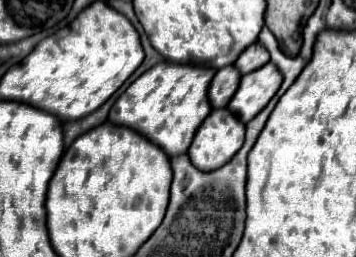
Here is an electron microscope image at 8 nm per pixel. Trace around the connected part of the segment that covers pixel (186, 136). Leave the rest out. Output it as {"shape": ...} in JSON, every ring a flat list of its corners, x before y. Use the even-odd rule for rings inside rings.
{"shape":[[160,62,126,88,126,92,112,106,108,120,138,130,150,142,158,144,168,156,186,154,198,126,212,110,208,102,208,86,214,74,216,70,212,68]]}

